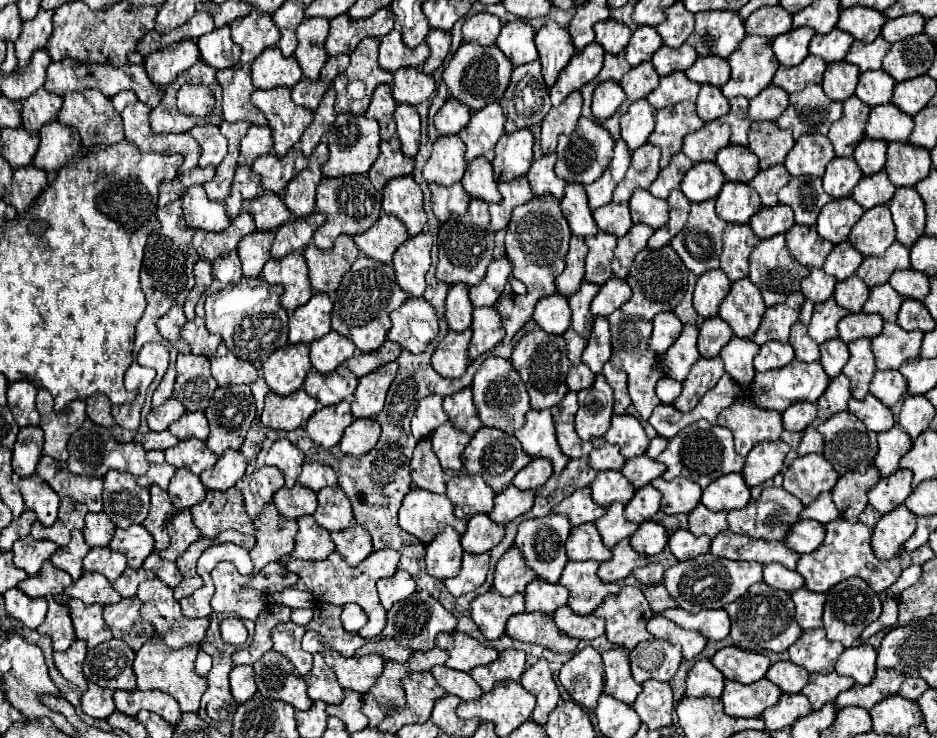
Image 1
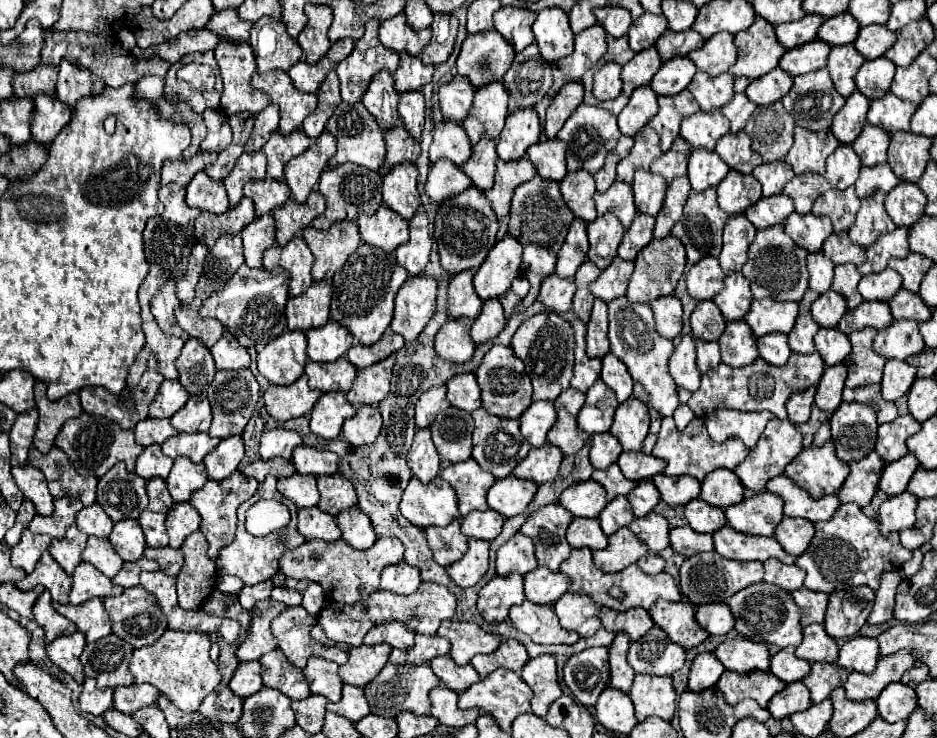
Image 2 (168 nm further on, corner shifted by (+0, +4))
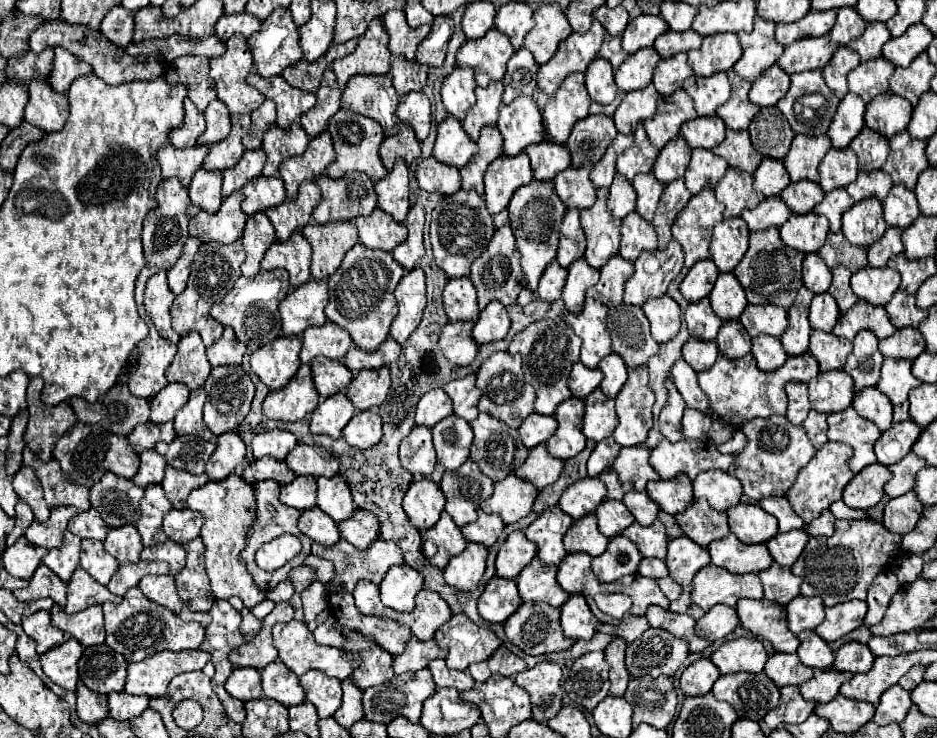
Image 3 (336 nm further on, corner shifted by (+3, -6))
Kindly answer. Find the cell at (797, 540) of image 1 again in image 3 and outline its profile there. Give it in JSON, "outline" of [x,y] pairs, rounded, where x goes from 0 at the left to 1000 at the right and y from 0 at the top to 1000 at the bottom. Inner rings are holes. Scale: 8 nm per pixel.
{"outline":[[[846,717],[840,722],[829,722],[825,730],[819,733],[819,741],[829,766],[844,768],[851,760],[851,755],[855,752],[855,747],[859,744],[861,730],[863,730],[863,725],[857,717]]]}

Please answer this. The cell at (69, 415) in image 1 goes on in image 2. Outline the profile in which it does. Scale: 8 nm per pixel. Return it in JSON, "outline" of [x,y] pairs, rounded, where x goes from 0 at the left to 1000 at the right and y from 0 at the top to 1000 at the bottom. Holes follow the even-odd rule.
{"outline":[[[41,516],[36,522],[36,535],[38,535],[38,554],[43,560],[38,587],[36,587],[36,606],[43,614],[49,614],[55,608],[58,595],[68,576],[68,570],[83,565],[88,560],[83,533],[75,533],[62,543],[53,543],[49,538],[49,519]]]}

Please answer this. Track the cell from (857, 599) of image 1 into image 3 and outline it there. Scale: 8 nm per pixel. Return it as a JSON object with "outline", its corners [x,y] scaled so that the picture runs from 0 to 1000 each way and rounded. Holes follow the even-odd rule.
{"outline":[[[904,814],[891,822],[880,822],[880,841],[870,852],[872,860],[883,871],[889,871],[902,860],[906,860],[910,852],[921,847],[921,836],[925,831],[923,814]]]}

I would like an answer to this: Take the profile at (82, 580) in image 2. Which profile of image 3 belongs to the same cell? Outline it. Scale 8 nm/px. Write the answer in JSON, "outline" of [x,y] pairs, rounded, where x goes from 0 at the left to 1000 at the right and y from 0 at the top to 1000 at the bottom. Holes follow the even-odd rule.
{"outline":[[[82,768],[74,793],[72,793],[72,820],[69,820],[69,828],[76,833],[76,831],[82,831],[82,828],[89,828],[97,820],[108,820],[112,814],[118,814],[118,817],[127,817],[129,809],[116,804],[114,795],[106,793],[91,771]]]}

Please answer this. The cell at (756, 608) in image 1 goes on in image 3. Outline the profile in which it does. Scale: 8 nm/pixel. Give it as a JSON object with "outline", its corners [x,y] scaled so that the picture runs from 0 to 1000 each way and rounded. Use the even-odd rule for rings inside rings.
{"outline":[[[791,812],[787,814],[784,828],[797,858],[821,869],[827,882],[851,885],[853,866],[840,850],[838,822],[823,817],[821,812]]]}

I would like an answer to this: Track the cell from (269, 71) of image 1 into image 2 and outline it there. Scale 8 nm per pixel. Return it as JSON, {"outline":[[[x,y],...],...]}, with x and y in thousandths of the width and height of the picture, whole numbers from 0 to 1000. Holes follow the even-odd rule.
{"outline":[[[282,23],[271,31],[267,42],[267,61],[275,85],[275,99],[290,93],[307,96],[314,85],[320,83],[322,66],[314,50],[305,42],[305,34],[299,26]]]}

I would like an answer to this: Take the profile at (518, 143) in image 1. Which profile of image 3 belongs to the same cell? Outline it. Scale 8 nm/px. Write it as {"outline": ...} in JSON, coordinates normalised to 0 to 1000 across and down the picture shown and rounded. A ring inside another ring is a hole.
{"outline":[[[552,131],[545,142],[535,142],[530,172],[537,183],[537,210],[550,213],[562,196],[580,191],[580,167],[577,150],[573,148],[571,134]]]}

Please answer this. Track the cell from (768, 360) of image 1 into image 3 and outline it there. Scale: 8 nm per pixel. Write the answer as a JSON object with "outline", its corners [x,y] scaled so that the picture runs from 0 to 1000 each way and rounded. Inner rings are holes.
{"outline":[[[823,454],[806,457],[801,478],[804,478],[806,489],[808,489],[808,497],[812,503],[816,503],[816,505],[829,503],[840,486],[840,478],[836,476],[834,462],[829,457],[823,457]]]}

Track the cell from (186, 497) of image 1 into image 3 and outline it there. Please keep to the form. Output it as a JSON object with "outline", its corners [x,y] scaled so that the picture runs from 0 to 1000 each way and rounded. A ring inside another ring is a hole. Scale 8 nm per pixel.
{"outline":[[[178,630],[172,660],[176,663],[176,671],[187,690],[197,690],[200,671],[206,663],[217,660],[221,652],[223,649],[221,649],[219,641],[217,644],[206,644],[206,641],[200,641],[200,638],[193,638],[193,636],[187,636],[187,633]]]}

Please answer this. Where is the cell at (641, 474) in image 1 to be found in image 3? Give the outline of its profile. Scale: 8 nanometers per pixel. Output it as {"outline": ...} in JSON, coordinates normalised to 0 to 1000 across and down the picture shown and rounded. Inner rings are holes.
{"outline":[[[688,603],[665,606],[654,627],[654,638],[661,644],[663,654],[676,654],[676,660],[682,665],[688,663],[691,652],[705,649],[703,641],[693,630],[693,608]]]}

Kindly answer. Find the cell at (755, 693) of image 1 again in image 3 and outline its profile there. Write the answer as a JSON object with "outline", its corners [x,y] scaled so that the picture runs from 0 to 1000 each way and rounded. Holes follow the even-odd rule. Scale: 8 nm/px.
{"outline":[[[816,912],[769,915],[761,928],[761,942],[778,953],[791,974],[812,977],[834,950],[831,931]]]}

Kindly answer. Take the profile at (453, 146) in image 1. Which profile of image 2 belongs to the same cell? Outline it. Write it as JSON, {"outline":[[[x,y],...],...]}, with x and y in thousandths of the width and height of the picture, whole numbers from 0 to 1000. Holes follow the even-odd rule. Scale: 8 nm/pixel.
{"outline":[[[470,164],[461,175],[461,196],[459,196],[459,218],[480,215],[487,224],[493,224],[504,210],[502,188],[491,164]]]}

